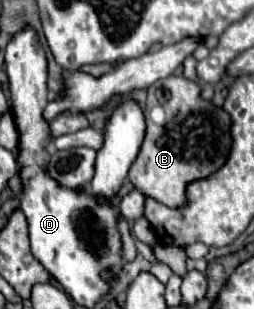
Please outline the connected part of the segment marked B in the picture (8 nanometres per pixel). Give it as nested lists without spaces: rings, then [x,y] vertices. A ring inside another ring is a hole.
[[[165,77],[149,87],[147,91],[147,135],[141,145],[141,153],[129,171],[129,181],[143,195],[155,201],[179,209],[187,205],[187,187],[193,181],[211,177],[229,159],[233,137],[231,137],[231,115],[223,107],[215,107],[213,101],[201,97],[201,85],[185,77]],[[161,107],[165,111],[165,125],[157,125],[149,111]]]

